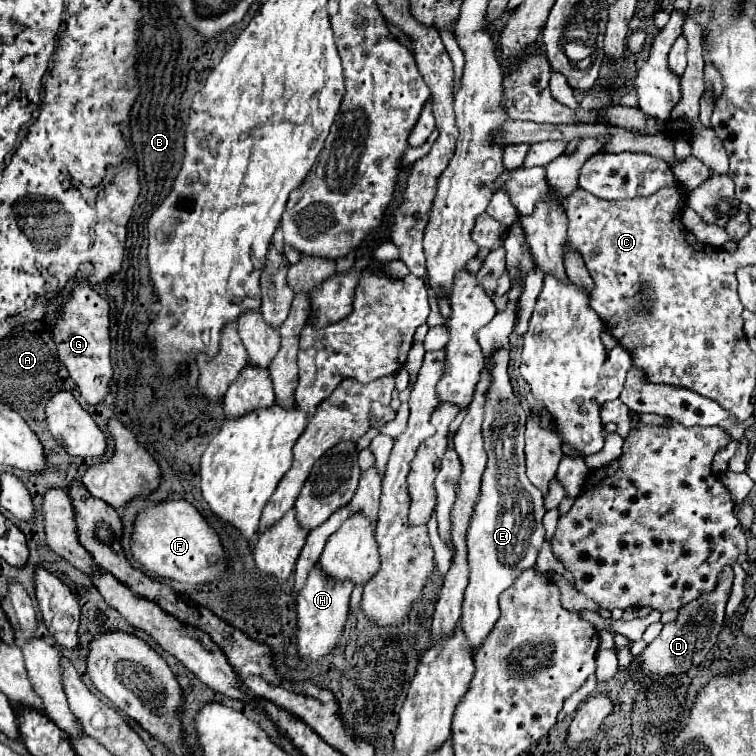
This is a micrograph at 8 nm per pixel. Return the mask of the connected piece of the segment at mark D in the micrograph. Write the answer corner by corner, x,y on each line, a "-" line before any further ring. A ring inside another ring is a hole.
724,567
722,573
718,575
718,583
714,591
702,593
698,599
678,609
676,621
666,623
662,633
644,649
642,653
644,673
656,677
656,667
668,667
668,675
680,675
680,673
686,673
692,665
702,663
704,655
710,651
710,647
714,647
718,633
724,625
724,609
726,609
726,601
730,595
732,579
734,579
732,567

